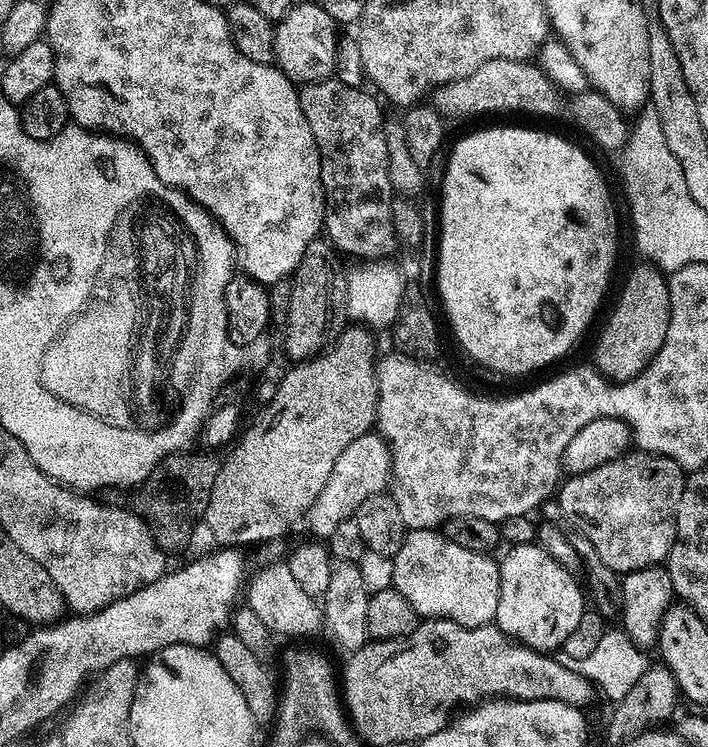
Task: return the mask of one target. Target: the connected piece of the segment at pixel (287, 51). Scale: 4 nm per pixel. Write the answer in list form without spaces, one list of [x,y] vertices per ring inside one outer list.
[[[298,2],[278,23],[276,29],[276,59],[280,71],[297,85],[313,84],[329,79],[336,70],[338,25],[322,6],[314,2]]]

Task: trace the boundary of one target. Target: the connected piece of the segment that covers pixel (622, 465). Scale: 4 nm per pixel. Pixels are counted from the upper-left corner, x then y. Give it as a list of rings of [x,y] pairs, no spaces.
[[[632,450],[598,470],[577,472],[567,479],[558,488],[560,512],[575,531],[590,538],[610,570],[623,574],[667,561],[676,541],[676,511],[686,479],[678,462],[654,452]]]

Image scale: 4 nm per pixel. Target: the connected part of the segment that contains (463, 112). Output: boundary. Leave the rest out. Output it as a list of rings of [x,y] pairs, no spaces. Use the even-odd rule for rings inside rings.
[[[491,60],[474,74],[445,84],[439,89],[439,107],[449,108],[460,116],[476,116],[479,112],[529,112],[532,116],[556,116],[564,108],[565,93],[551,80],[539,63],[527,60]]]

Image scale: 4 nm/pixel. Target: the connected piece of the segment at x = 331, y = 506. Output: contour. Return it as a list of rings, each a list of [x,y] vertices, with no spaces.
[[[373,430],[354,438],[354,442],[342,450],[326,486],[322,486],[322,494],[318,494],[308,512],[307,519],[312,520],[312,526],[318,532],[316,534],[322,538],[332,536],[342,521],[355,517],[358,506],[362,506],[366,498],[381,495],[389,487],[393,476],[392,450],[379,431]]]

